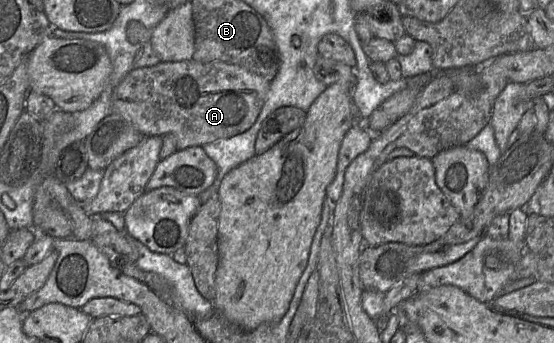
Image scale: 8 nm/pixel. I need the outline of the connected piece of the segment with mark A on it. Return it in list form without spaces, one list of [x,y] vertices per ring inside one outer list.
[[[223,61],[159,62],[151,67],[134,69],[122,79],[112,95],[111,113],[121,116],[144,137],[173,134],[177,150],[202,147],[215,140],[230,138],[247,131],[261,111],[270,83],[271,81],[241,66]]]

